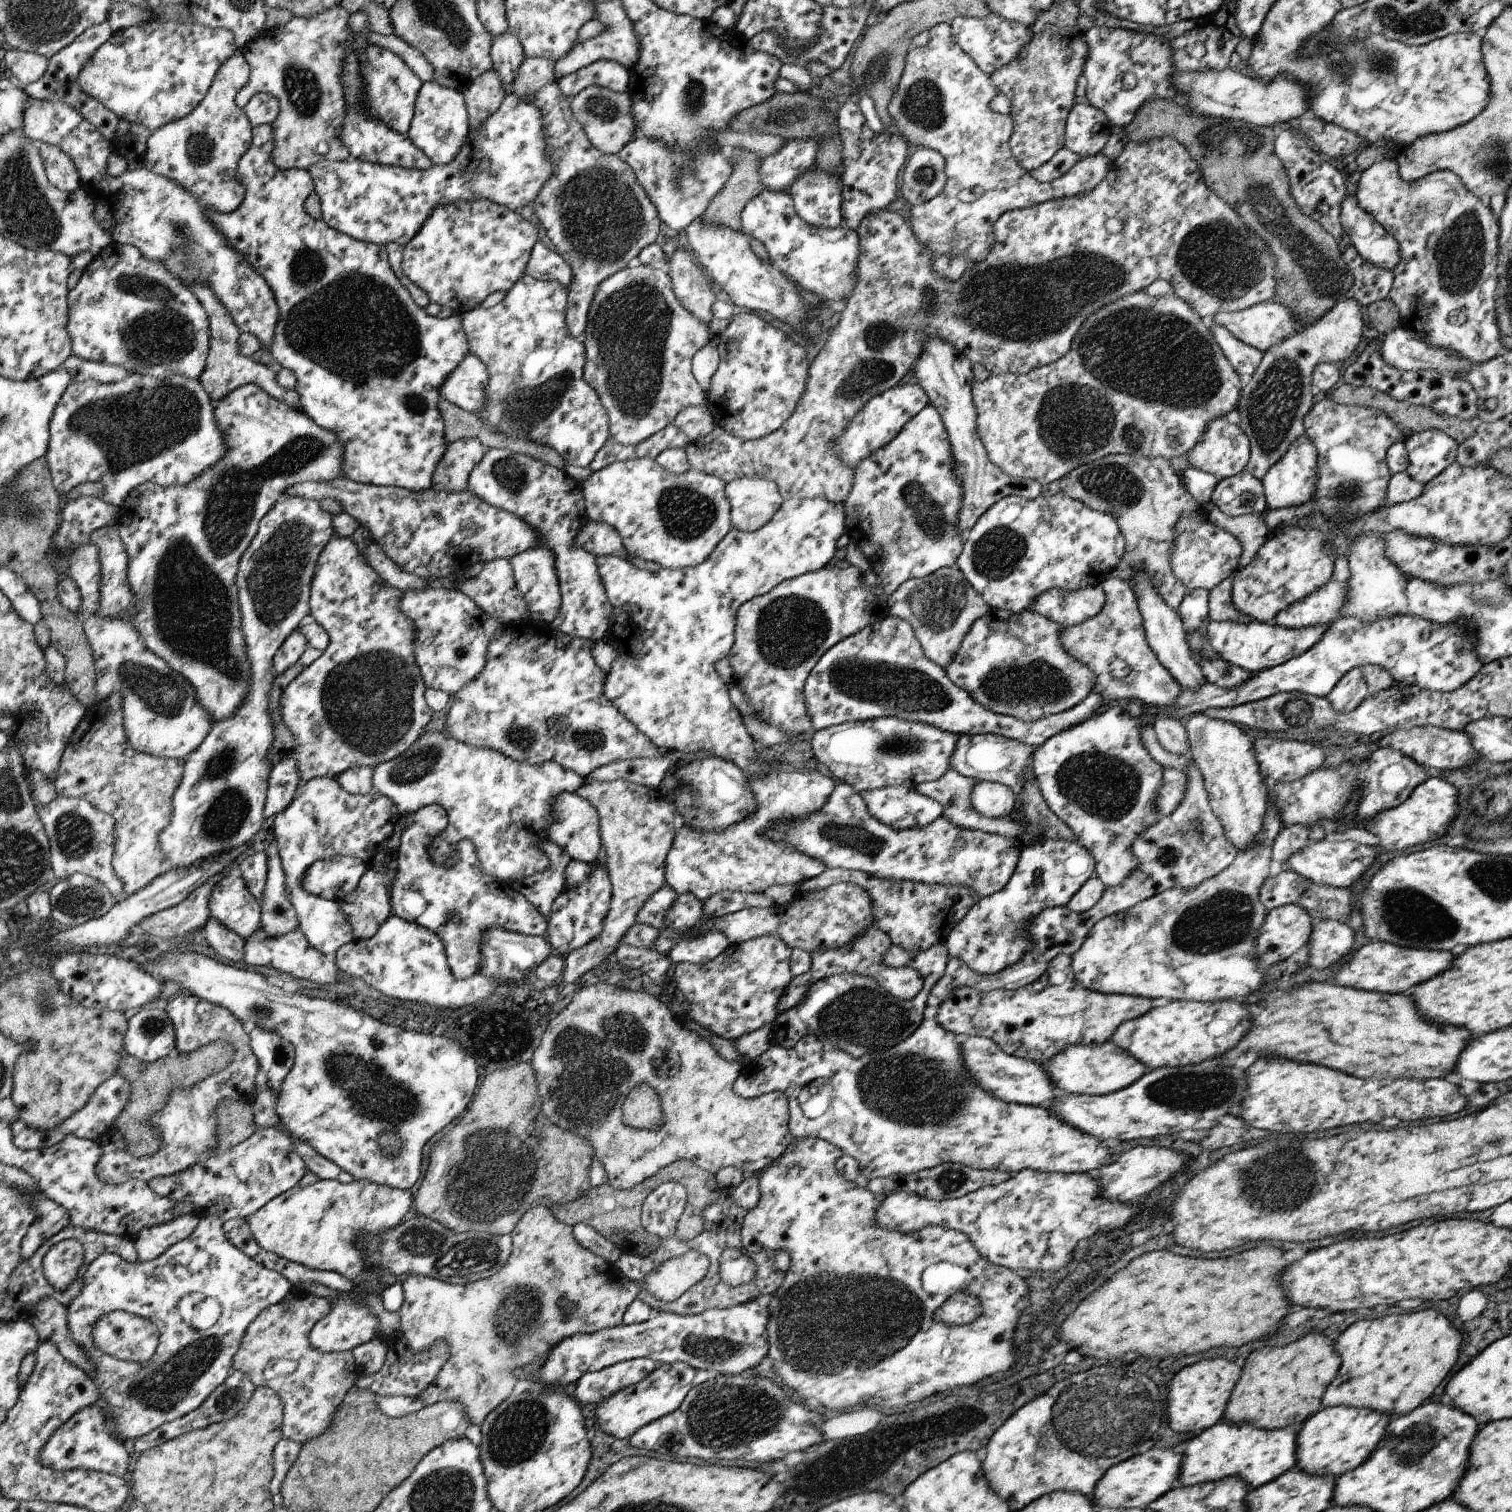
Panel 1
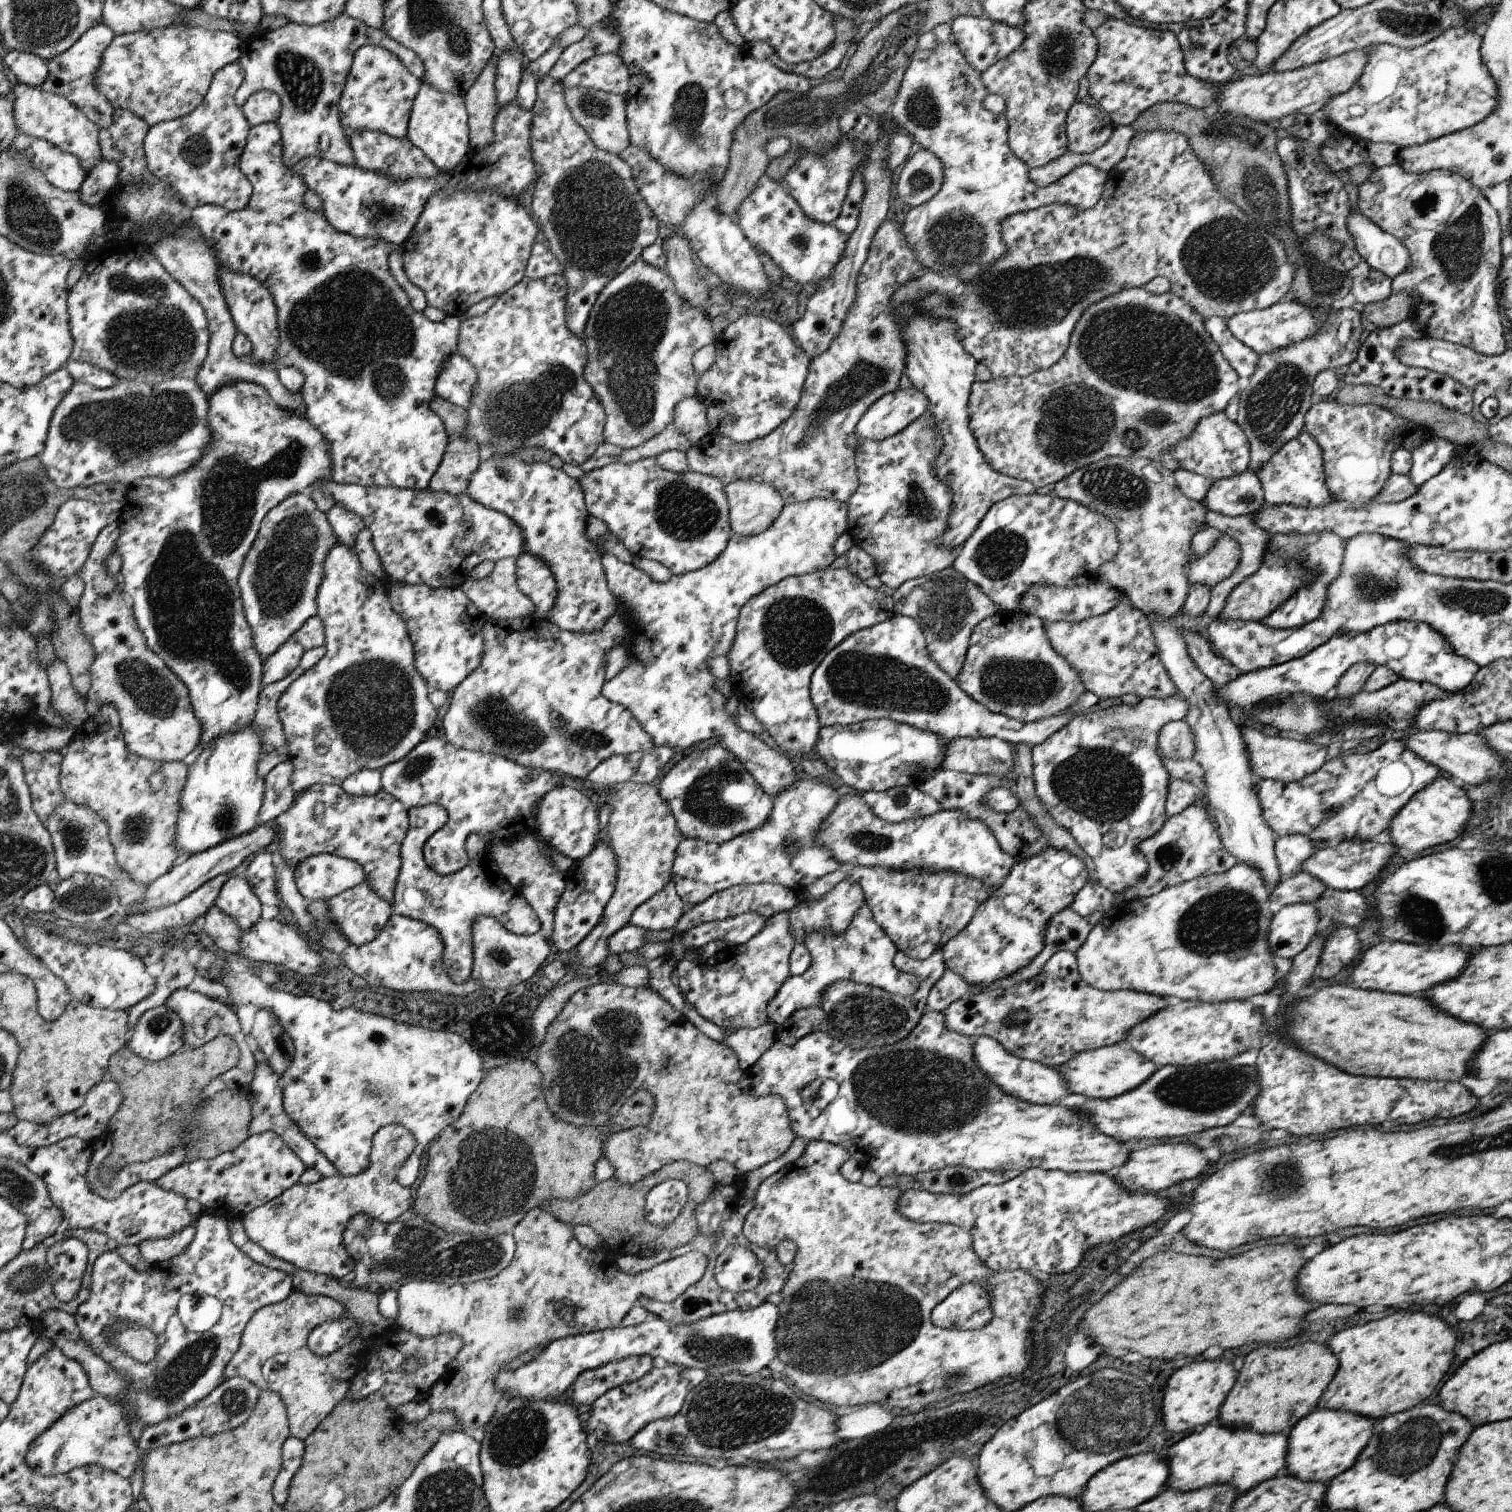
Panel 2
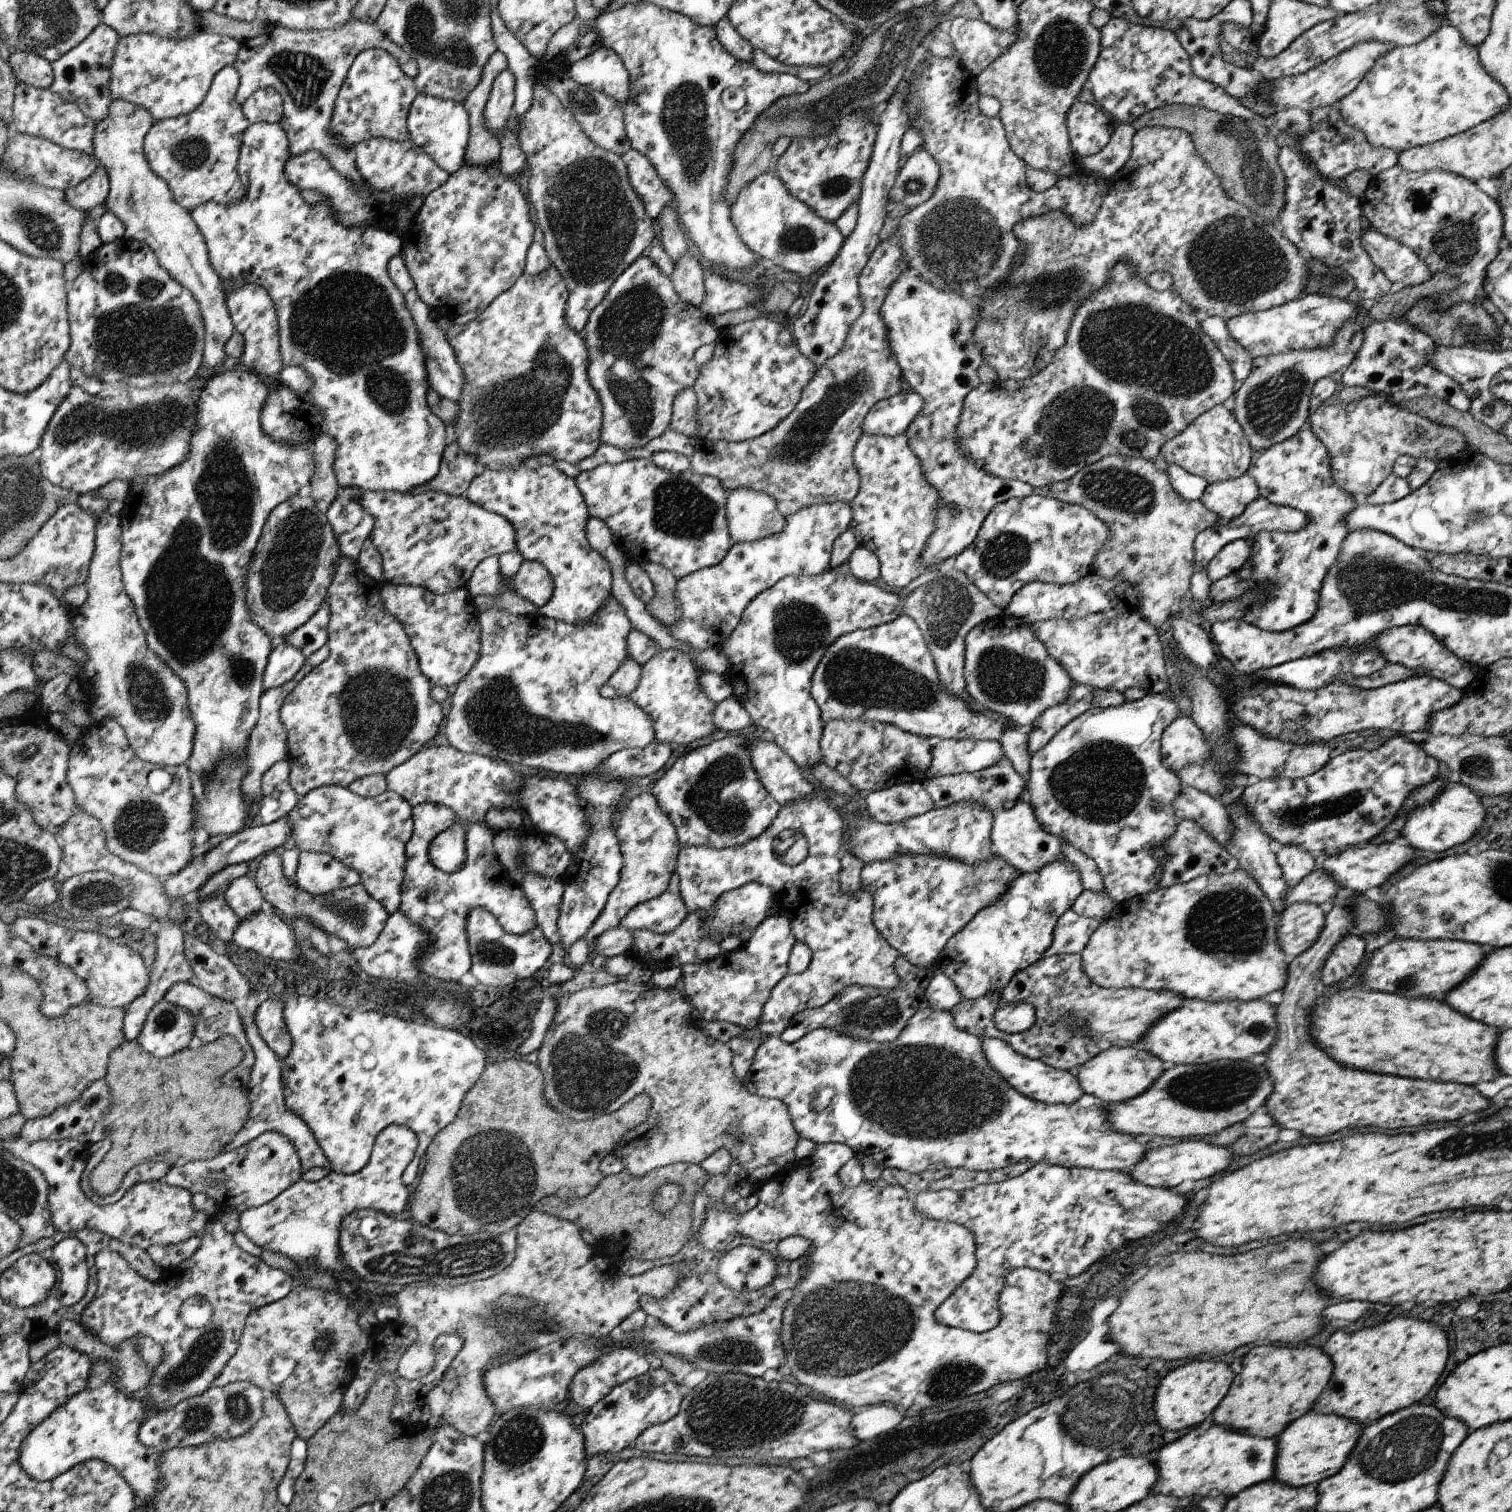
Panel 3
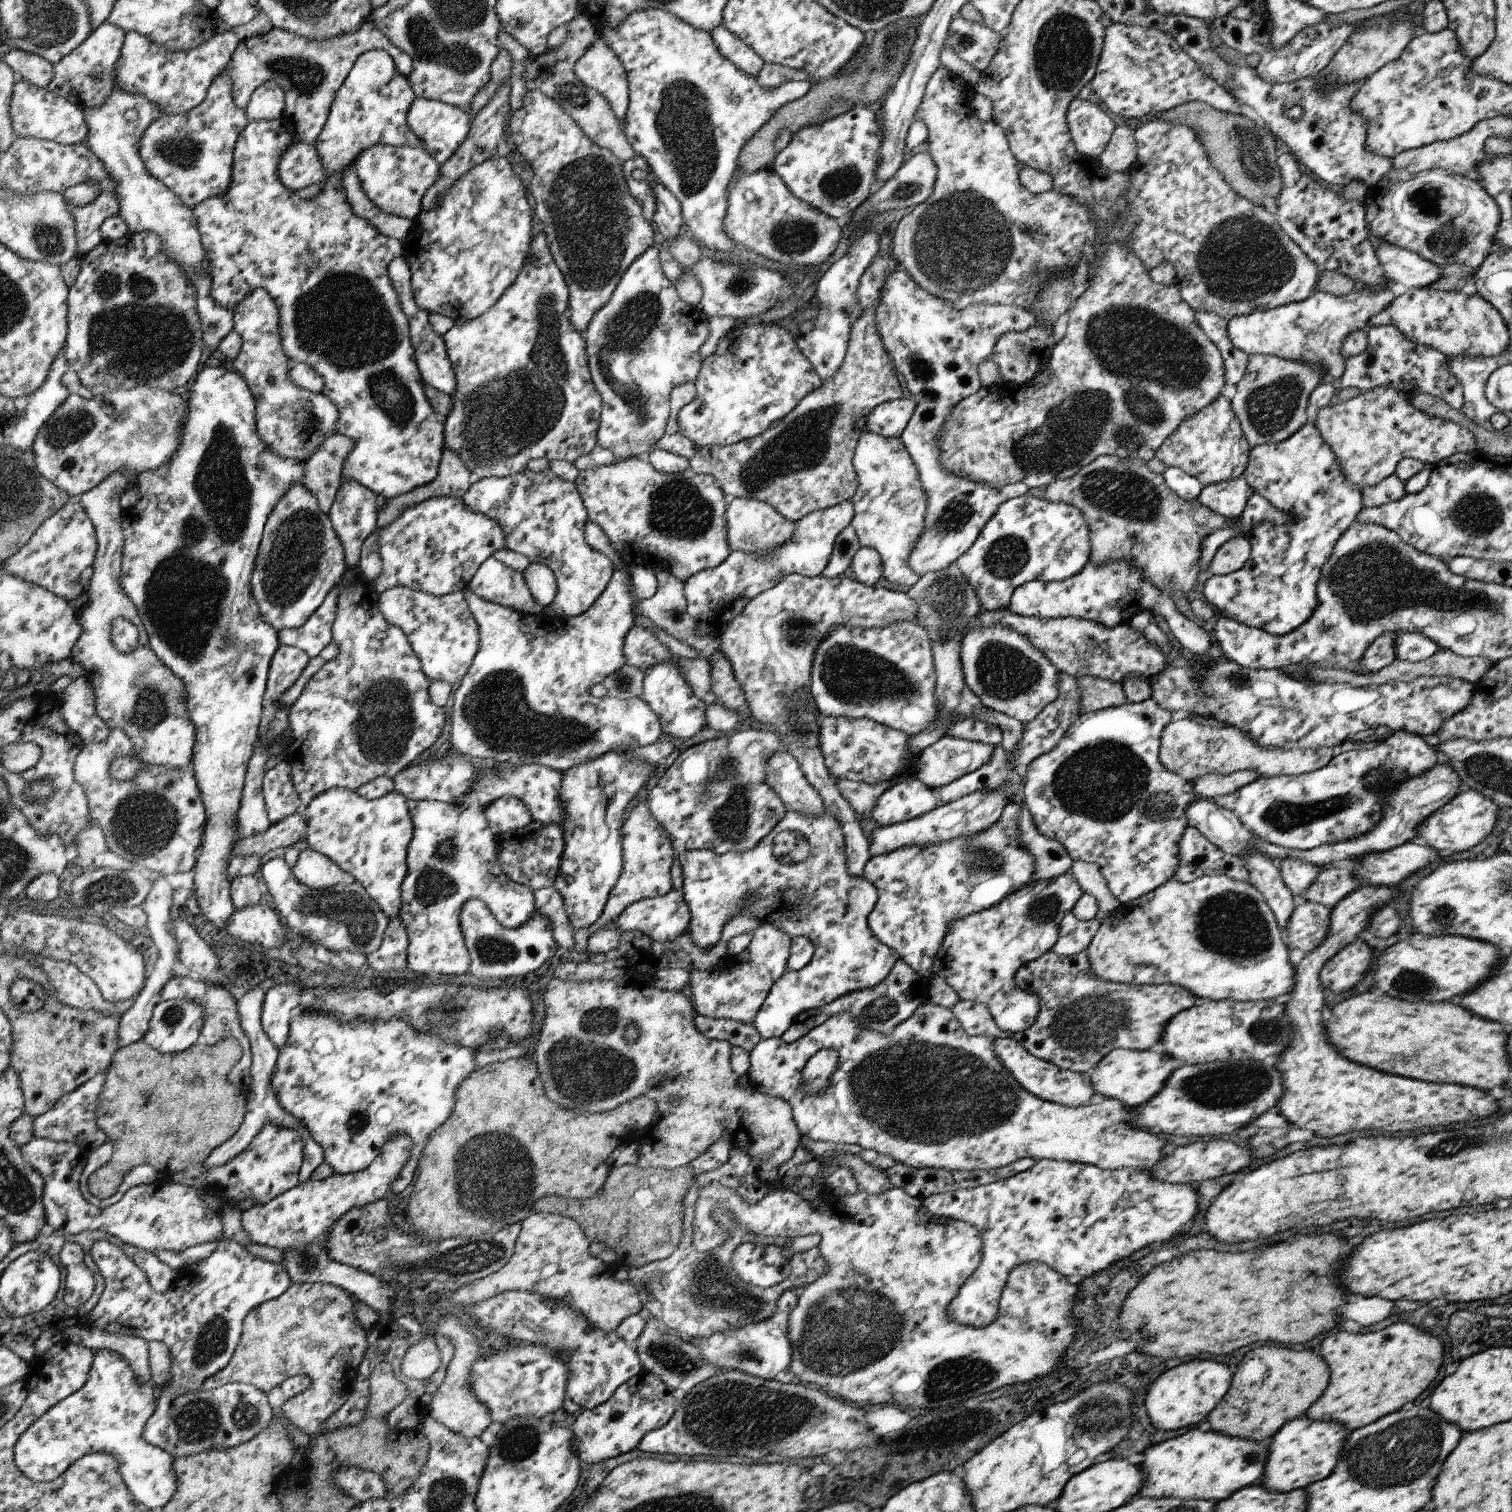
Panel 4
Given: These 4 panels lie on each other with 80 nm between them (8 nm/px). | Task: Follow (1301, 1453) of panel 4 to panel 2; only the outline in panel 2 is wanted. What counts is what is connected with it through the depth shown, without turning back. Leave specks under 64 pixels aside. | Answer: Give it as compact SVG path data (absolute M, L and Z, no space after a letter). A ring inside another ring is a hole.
M1313 1409L1302 1416L1286 1435L1283 1474L1300 1481L1328 1483L1347 1470L1359 1456L1371 1436L1374 1420L1333 1409Z

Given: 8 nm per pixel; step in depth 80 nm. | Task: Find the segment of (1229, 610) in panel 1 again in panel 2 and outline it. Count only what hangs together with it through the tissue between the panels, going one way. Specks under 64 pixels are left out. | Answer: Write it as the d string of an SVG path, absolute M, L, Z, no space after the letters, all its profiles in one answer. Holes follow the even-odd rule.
M1105 457L1058 480L1052 494L1078 502L1114 524L1118 549L1114 557L1099 565L1098 580L1116 587L1137 610L1146 617L1155 614L1159 621L1170 619L1185 600L1189 584L1184 567L1191 552L1190 540L1203 526L1216 528L1240 546L1240 559L1235 570L1210 589L1204 610L1208 618L1216 618L1233 587L1259 568L1269 538L1249 515L1226 517L1207 510L1202 502L1188 499L1177 488L1172 472L1157 459Z

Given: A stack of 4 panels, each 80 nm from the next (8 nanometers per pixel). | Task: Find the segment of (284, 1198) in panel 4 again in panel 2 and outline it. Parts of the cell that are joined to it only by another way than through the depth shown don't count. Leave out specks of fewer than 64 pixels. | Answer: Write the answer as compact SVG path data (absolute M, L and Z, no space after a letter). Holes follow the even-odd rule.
M393 1123L382 1126L373 1136L370 1149L369 1168L365 1172L344 1177L335 1173L330 1177L321 1177L314 1183L295 1183L285 1189L278 1197L272 1198L265 1205L241 1216L244 1233L250 1241L257 1243L267 1254L292 1264L295 1269L322 1272L333 1276L336 1280L354 1269L354 1260L343 1246L343 1234L354 1214L363 1213L369 1218L375 1218L383 1224L393 1222L399 1214L403 1214L411 1204L411 1190L401 1186L395 1178L403 1161L413 1152L417 1145L414 1135L404 1126Z

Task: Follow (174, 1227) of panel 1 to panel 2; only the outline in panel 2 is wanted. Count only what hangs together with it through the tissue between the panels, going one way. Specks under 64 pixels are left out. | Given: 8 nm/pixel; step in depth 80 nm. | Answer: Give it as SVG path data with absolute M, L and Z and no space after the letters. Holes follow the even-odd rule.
M186 1226L183 1230L164 1239L144 1240L137 1248L147 1264L157 1264L176 1257L192 1241L194 1227Z

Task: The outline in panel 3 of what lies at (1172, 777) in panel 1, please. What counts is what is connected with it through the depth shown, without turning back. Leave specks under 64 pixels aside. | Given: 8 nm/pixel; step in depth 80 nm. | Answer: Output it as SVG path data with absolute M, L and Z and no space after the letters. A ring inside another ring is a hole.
M1183 785L1178 796L1174 798L1172 807L1177 820L1192 820L1222 847L1231 838L1234 824L1228 817L1228 808L1220 798Z

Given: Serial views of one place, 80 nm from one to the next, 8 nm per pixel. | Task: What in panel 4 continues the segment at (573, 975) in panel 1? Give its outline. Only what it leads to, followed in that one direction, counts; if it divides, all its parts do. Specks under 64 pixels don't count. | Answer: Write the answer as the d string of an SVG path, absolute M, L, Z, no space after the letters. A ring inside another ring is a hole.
M639 801L629 810L621 828L622 872L615 881L607 897L601 916L588 926L588 934L603 928L609 921L615 921L635 901L667 894L673 883L670 879L670 866L675 860L670 836L661 828L661 824L650 813L647 802Z

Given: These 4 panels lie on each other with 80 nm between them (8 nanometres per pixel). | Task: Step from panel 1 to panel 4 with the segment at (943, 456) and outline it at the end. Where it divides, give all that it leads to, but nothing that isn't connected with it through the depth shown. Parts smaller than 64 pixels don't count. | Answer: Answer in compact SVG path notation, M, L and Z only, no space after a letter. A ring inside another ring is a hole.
M868 430L858 438L853 465L857 476L857 490L849 499L854 505L854 518L850 525L857 532L858 543L861 547L874 548L879 553L881 574L887 582L911 586L915 584L917 575L907 566L907 557L917 542L918 534L922 533L926 507L926 498L917 476L916 466L899 437L884 437Z

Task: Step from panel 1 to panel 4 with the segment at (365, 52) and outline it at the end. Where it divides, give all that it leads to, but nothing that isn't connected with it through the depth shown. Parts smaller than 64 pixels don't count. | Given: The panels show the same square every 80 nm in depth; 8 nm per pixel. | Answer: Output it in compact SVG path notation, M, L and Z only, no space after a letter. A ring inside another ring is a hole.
M373 49L363 53L358 60L354 62L353 68L349 72L345 83L339 88L337 96L334 98L333 104L330 106L329 116L326 118L323 130L318 134L317 151L318 157L322 161L324 168L323 188L315 196L309 199L301 199L290 191L286 186L283 186L277 176L277 166L286 146L291 142L289 132L283 126L281 118L273 120L251 121L245 125L237 140L233 152L232 174L230 176L230 186L225 193L216 197L206 198L205 201L199 202L193 208L194 218L197 220L198 233L200 234L203 250L207 258L207 266L210 270L211 278L211 298L219 306L234 312L234 306L240 303L246 295L253 290L261 287L270 294L274 302L278 305L278 323L281 327L282 349L285 351L287 358L291 360L290 365L295 363L308 364L321 378L323 386L321 393L327 395L331 402L338 407L338 424L337 434L346 436L352 440L352 451L349 456L346 456L342 462L340 470L341 477L347 477L362 483L371 492L374 492L378 498L390 499L398 497L405 493L411 493L417 488L427 486L438 474L438 466L441 464L444 444L444 424L443 421L434 413L434 409L430 406L429 400L426 398L423 390L423 382L420 376L418 367L416 366L415 350L410 342L410 327L406 315L400 308L398 301L399 294L394 289L394 285L390 282L389 264L395 257L401 257L402 243L398 240L387 238L379 234L375 227L372 227L365 219L359 218L350 209L350 203L346 201L345 190L342 187L343 171L353 166L354 160L362 153L362 150L373 145L391 145L398 147L407 145L410 147L421 147L422 139L420 139L414 131L407 126L406 114L410 110L411 104L414 102L414 91L410 83L404 75L400 75L390 54L383 49ZM304 250L310 250L313 256L317 259L317 266L309 269L302 264L302 259L299 254Z

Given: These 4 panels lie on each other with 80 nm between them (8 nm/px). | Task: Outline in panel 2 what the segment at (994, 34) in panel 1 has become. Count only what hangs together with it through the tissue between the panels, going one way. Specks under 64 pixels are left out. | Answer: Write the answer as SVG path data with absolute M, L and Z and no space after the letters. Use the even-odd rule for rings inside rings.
M959 15L949 23L951 41L963 55L966 63L980 73L1013 52L1024 39L1021 29L995 22L984 15L981 17Z

